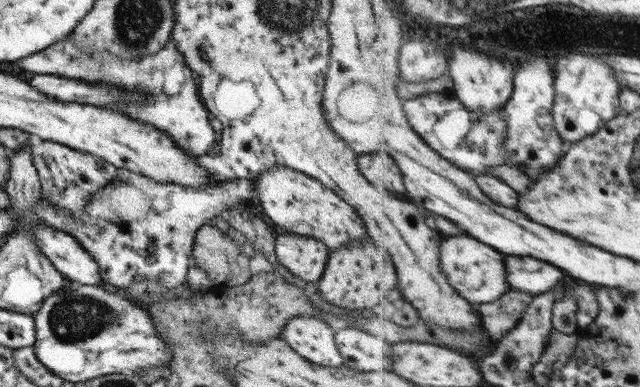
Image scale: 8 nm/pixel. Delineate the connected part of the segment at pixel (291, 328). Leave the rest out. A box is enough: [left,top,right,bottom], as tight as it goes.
[279,316,341,367]

